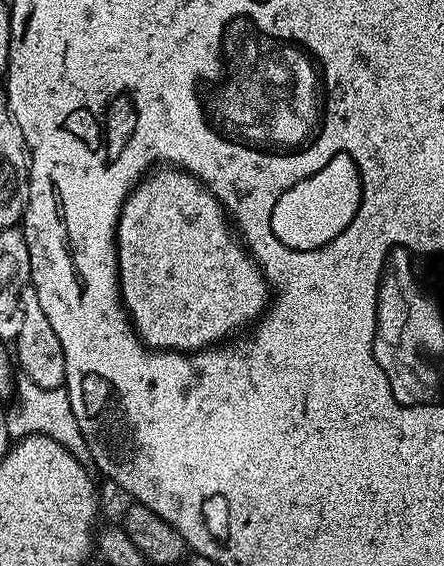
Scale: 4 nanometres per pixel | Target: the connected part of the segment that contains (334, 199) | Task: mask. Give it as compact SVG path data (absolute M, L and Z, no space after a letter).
M311 134L305 139L305 183L297 185L293 191L283 195L277 207L271 211L273 235L283 243L297 247L315 247L333 235L333 223L351 223L357 213L359 199L359 181L361 181L361 161L359 153L347 153L339 143L331 153L325 153L325 147L317 153L317 143Z

